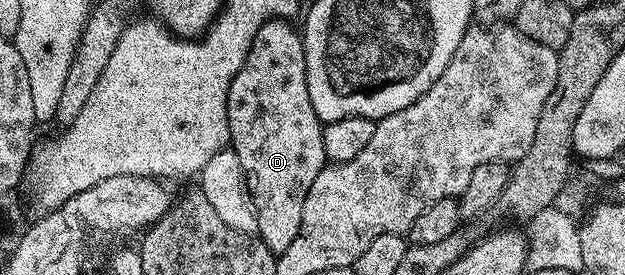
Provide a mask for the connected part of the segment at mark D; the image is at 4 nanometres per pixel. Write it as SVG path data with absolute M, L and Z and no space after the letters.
M270 20L256 34L239 73L231 82L226 98L227 122L230 131L229 147L244 166L244 178L254 204L258 223L257 237L275 254L288 250L296 234L300 234L300 213L304 198L316 182L316 174L327 167L324 154L324 121L312 110L306 81L306 45L290 20Z

